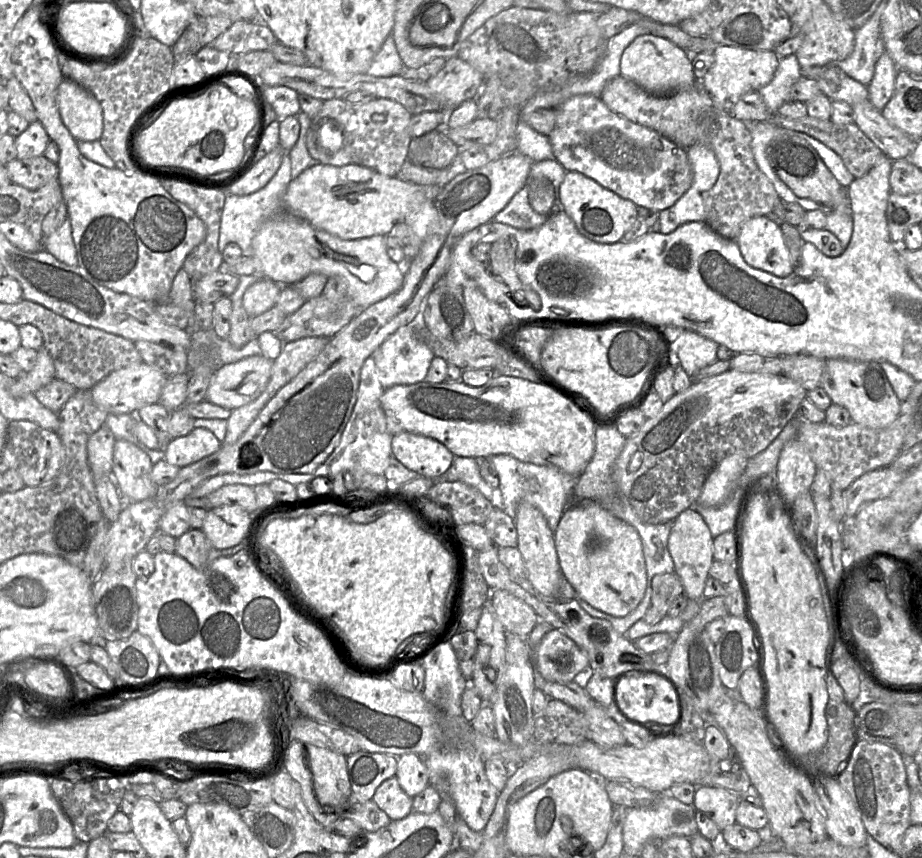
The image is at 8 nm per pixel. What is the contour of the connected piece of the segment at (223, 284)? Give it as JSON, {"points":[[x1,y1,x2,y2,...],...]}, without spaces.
{"points":[[219,270,199,278,194,286,197,302,214,303,221,298,229,298,237,289,239,276]]}

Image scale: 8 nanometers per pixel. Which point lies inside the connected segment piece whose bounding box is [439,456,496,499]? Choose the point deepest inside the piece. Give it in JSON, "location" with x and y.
{"location":[465,469]}

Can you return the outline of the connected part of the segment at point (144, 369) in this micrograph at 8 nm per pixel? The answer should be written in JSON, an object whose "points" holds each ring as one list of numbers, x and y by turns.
{"points":[[142,361,111,372,96,383,90,392,95,404,107,413,136,414,140,408,158,402,167,379,168,376]]}

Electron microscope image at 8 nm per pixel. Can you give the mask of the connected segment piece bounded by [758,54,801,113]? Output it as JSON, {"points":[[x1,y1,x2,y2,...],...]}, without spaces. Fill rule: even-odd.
{"points":[[796,54,781,58,773,79,758,90,772,113,790,99,790,90,801,77,801,68]]}

